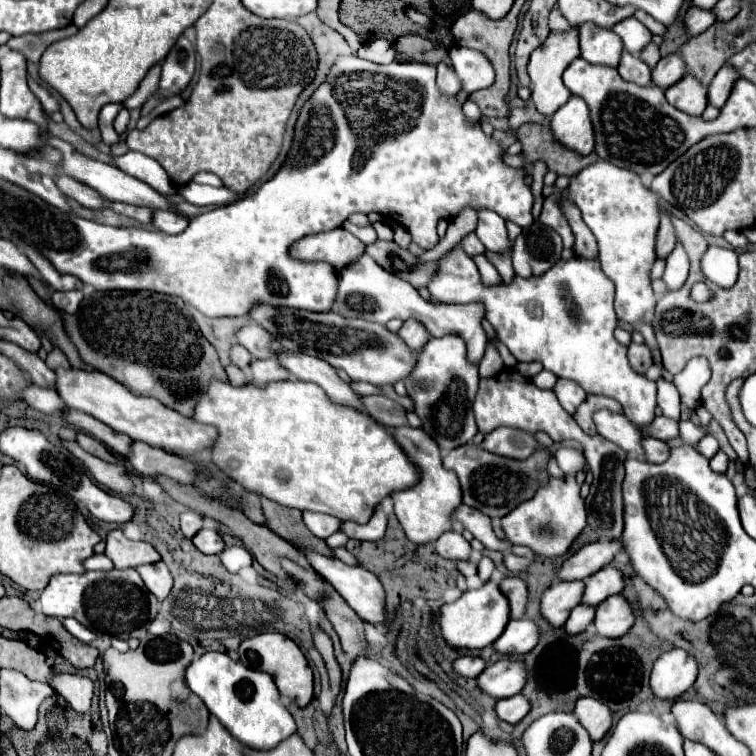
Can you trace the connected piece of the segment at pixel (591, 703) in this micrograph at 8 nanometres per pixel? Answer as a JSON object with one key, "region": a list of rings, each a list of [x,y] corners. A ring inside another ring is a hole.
{"region":[[[593,697],[579,699],[573,713],[579,719],[579,723],[587,729],[593,743],[601,741],[611,727],[611,711],[607,709],[607,705],[595,701]]]}

